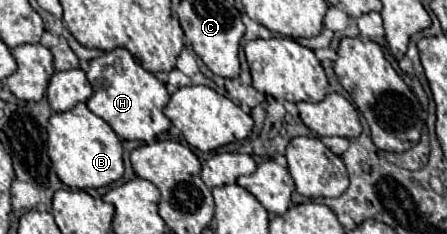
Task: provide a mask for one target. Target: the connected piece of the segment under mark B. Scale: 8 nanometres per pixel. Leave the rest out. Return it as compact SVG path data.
M77 103L77 107L53 113L47 125L49 141L47 153L51 157L53 169L57 177L73 187L73 189L87 189L87 187L105 187L121 179L123 175L123 145L115 131L97 115L93 115L85 103Z

